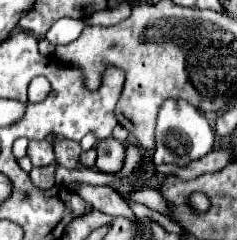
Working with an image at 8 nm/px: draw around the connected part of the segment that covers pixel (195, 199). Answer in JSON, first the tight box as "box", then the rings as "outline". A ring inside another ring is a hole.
{"box":[189,193,211,213],"outline":[[[191,193],[189,195],[189,207],[193,209],[193,213],[207,213],[207,209],[211,209],[211,201],[207,195],[203,193]]]}

